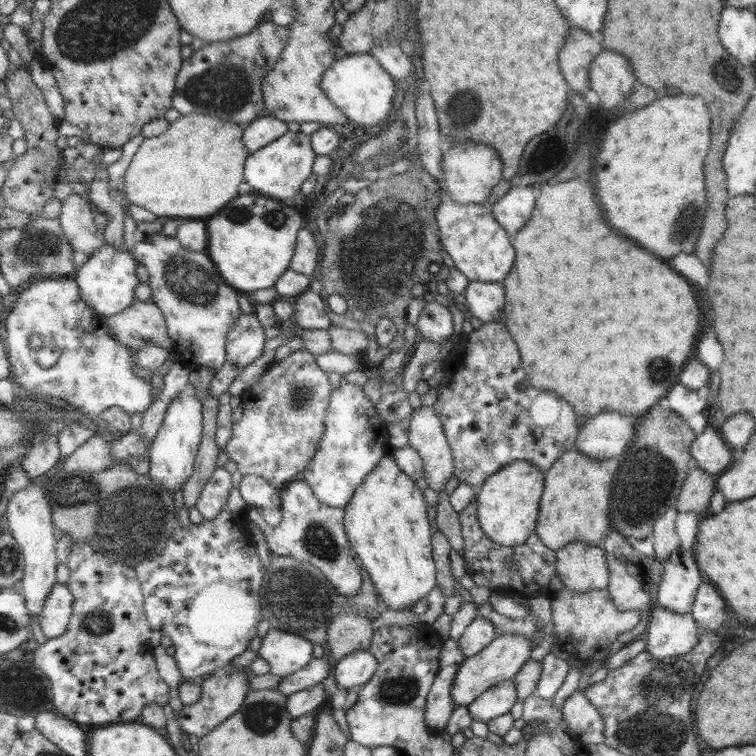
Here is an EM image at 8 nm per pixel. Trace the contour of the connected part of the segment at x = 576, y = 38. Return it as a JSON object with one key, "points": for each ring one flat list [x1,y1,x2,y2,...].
{"points":[[573,24,560,50,560,70,574,93,584,95,591,90,589,66,602,50,592,36]]}

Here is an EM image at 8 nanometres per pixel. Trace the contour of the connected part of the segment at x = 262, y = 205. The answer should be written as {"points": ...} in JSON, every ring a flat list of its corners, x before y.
{"points":[[256,192,238,195,206,222,206,253,228,285,250,295,261,288,272,288,280,275,290,269,297,234,303,227,302,216,290,202]]}

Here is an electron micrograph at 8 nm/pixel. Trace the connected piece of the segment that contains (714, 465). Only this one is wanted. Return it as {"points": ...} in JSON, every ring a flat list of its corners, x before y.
{"points":[[717,422,714,428,707,426,701,434,695,435,690,446,690,453,698,462,698,467,710,474,720,474,733,462,731,451]]}

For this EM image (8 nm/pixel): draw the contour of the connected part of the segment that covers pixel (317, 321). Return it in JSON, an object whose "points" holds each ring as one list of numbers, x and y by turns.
{"points":[[312,286,292,300,294,322,302,328,326,330,331,320,327,315,328,305]]}

